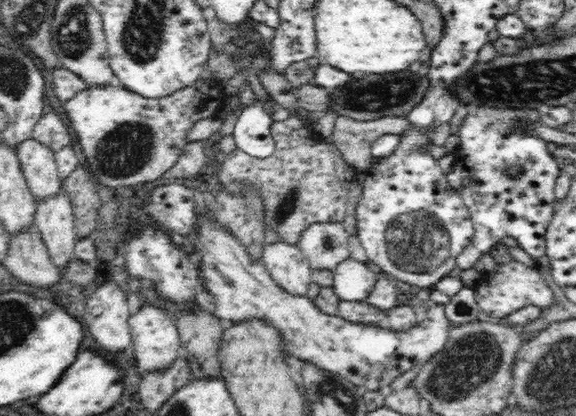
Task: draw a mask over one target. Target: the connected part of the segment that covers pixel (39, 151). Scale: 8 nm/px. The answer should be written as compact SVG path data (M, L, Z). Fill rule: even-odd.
M30 137L17 148L23 176L36 201L52 196L60 189L55 153L42 142Z

